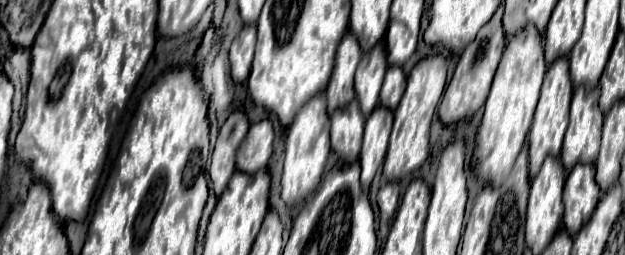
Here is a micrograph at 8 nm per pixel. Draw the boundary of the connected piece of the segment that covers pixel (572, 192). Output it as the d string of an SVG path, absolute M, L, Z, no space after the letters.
M578 163L566 179L564 193L564 229L576 237L578 229L586 225L600 201L600 187L594 179L594 165Z

